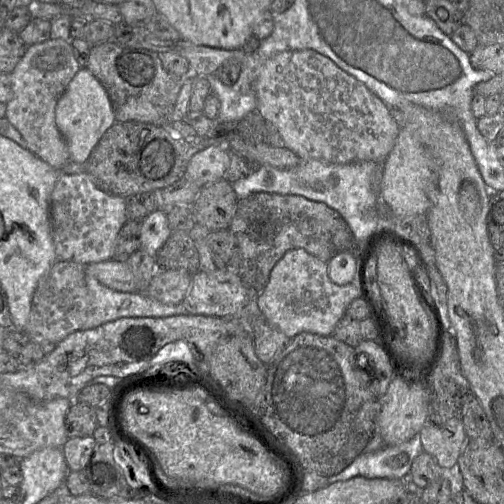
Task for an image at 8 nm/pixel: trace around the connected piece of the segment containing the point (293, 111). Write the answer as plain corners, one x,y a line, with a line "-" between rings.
313,50
274,55
262,66
254,89
257,111
278,130
284,147
301,160
384,163
400,130
389,106
331,59

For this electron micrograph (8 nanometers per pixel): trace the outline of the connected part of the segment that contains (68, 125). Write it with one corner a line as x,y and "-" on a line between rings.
86,68
78,71
58,100
55,120
66,142
70,161
78,164
85,164
102,135
116,122
106,89

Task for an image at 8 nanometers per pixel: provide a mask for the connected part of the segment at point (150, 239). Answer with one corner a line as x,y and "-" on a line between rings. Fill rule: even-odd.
156,210
141,221
140,249
155,258
170,234
167,213

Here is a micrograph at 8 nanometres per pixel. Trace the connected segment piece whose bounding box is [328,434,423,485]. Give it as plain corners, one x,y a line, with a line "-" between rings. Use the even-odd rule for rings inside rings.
420,435
407,442
384,446
376,452
360,454
339,474
328,477
328,484
346,481
355,477
367,479
409,478
414,459
423,452

